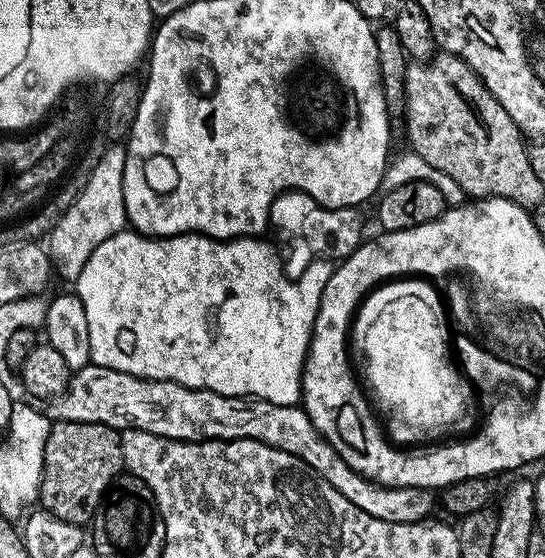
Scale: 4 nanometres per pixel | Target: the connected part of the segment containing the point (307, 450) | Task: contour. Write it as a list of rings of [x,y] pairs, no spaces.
[[[90,362],[85,368],[73,371],[68,388],[61,396],[51,401],[47,408],[49,412],[47,415],[53,421],[94,422],[117,430],[125,428],[146,430],[150,434],[161,436],[167,440],[187,440],[189,442],[257,440],[271,448],[286,450],[286,454],[294,454],[294,458],[306,462],[306,466],[310,466],[319,476],[326,478],[326,482],[330,482],[330,486],[334,486],[334,490],[338,490],[338,494],[342,494],[342,498],[346,498],[346,502],[354,502],[354,506],[358,506],[358,510],[366,510],[366,514],[370,514],[374,518],[382,518],[382,522],[413,524],[419,520],[429,519],[435,513],[432,511],[437,511],[438,508],[437,497],[429,489],[387,488],[358,474],[358,470],[351,468],[346,462],[346,458],[342,458],[342,454],[338,454],[338,450],[334,450],[334,446],[330,446],[330,442],[326,442],[326,438],[322,438],[322,434],[318,434],[314,422],[310,422],[303,407],[295,404],[275,404],[265,400],[256,400],[253,396],[227,396],[205,388],[187,388],[178,382],[169,380],[147,380],[141,376],[131,376],[125,372],[110,370],[106,366],[98,366]]]

